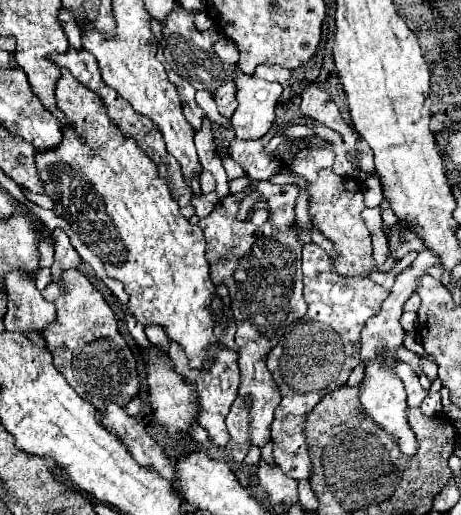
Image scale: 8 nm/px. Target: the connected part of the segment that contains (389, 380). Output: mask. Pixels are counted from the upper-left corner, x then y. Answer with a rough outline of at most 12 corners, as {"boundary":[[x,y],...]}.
{"boundary":[[418,253],[360,333],[362,413],[416,455],[404,383],[402,305],[434,261]]}

